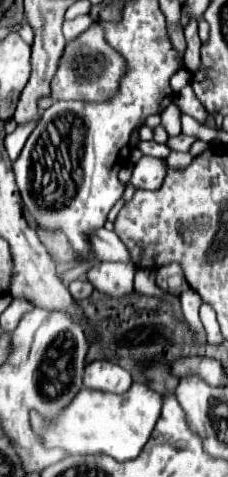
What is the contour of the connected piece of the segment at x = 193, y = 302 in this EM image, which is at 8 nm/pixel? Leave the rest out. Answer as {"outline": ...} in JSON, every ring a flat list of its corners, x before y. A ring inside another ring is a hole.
{"outline":[[189,289,189,291,185,291,179,299,181,299,183,315,185,315,185,319,189,321,191,329,193,329,193,333,195,333,195,341,197,341,199,347,203,347,203,345,205,345,205,329,203,329,203,325,201,325,201,321,199,321,201,297,199,297,193,289]]}

